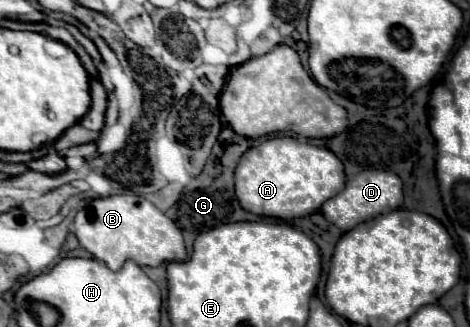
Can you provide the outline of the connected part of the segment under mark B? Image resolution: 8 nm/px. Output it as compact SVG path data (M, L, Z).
M112 195L94 199L76 213L74 235L94 259L104 261L112 271L118 271L128 259L148 267L186 259L184 239L176 223L140 195Z

